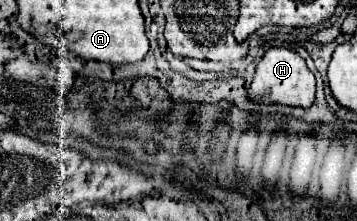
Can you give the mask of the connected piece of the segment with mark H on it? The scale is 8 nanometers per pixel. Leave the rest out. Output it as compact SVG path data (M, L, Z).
M272 46L266 50L262 60L256 66L256 74L252 86L248 88L248 96L262 104L288 104L288 106L312 106L316 96L316 78L308 70L306 60L284 46Z

